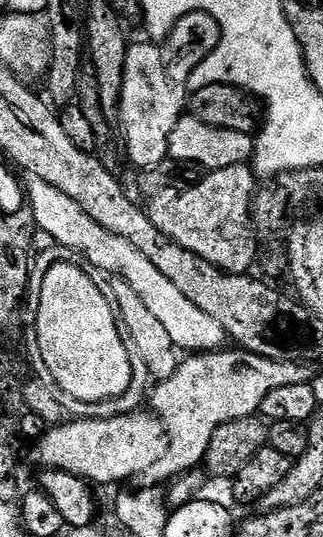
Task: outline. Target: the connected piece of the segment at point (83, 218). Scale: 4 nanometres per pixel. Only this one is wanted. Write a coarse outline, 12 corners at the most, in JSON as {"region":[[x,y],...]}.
{"region":[[42,177],[32,222],[108,277],[124,279],[188,353],[223,348],[202,313],[142,253]]}

